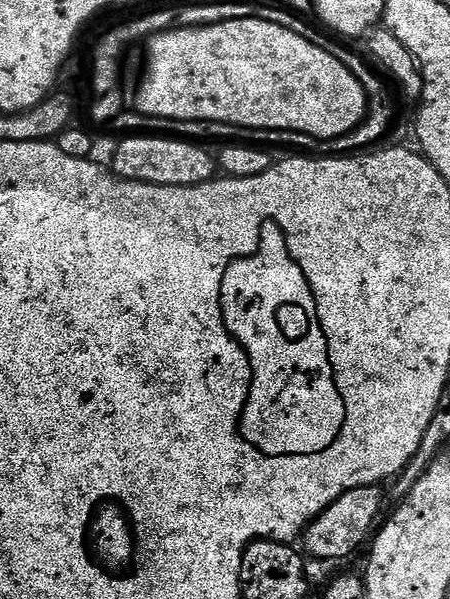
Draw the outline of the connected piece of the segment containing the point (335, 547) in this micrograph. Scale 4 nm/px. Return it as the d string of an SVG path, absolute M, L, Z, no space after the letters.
M362 486L353 488L337 500L333 500L333 504L329 504L329 508L325 508L325 512L318 514L303 531L302 549L308 555L311 553L313 557L320 558L323 562L335 562L338 558L347 558L350 554L357 553L362 548L363 541L365 546L368 539L372 537L380 521L379 509L383 506L381 491L379 486Z

